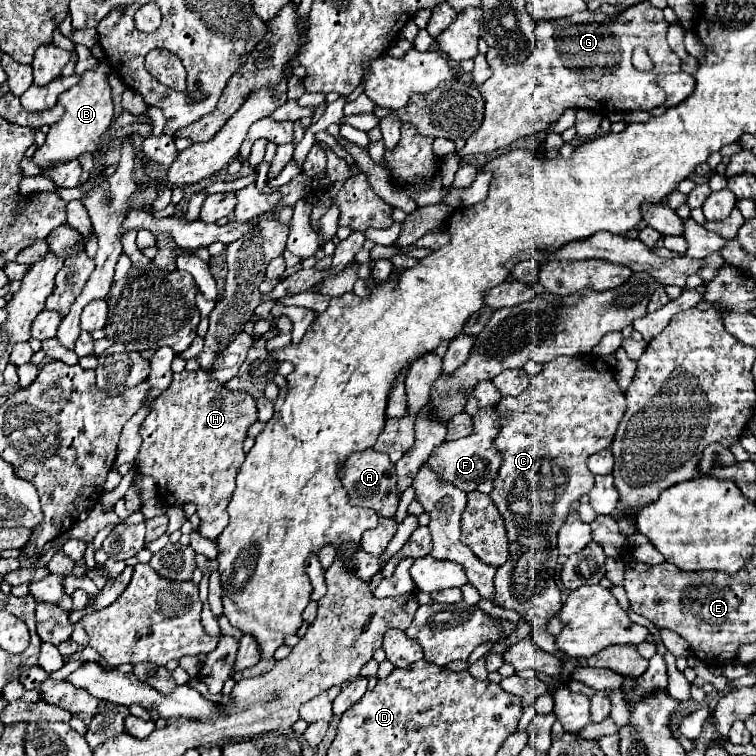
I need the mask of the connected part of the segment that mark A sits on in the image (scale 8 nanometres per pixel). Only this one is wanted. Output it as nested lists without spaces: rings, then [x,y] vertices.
[[[365,449],[365,451],[357,451],[351,453],[339,467],[337,467],[339,479],[347,491],[349,497],[349,505],[357,505],[357,507],[369,507],[377,513],[381,513],[383,517],[393,517],[397,511],[397,503],[399,503],[399,495],[395,489],[395,465],[389,461],[389,457],[385,453],[377,453],[373,449]]]

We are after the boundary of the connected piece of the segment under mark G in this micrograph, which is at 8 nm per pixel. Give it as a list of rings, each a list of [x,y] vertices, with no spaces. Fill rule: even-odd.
[[[649,1],[637,3],[617,17],[585,11],[555,21],[537,21],[537,47],[519,65],[505,65],[495,49],[487,51],[491,77],[479,85],[485,99],[485,119],[467,139],[459,157],[487,153],[513,143],[519,137],[547,129],[565,109],[587,109],[597,115],[651,111],[665,103],[665,93],[657,85],[659,75],[677,73],[681,59],[667,45],[669,23],[663,11]],[[643,47],[653,61],[653,69],[643,73],[631,63],[629,49]]]

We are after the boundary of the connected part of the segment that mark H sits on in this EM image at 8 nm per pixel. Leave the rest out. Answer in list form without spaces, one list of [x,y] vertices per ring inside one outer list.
[[[183,369],[181,373],[173,373],[171,385],[151,403],[149,415],[139,427],[139,435],[143,443],[135,457],[135,467],[137,471],[155,479],[157,495],[165,505],[183,507],[195,503],[197,515],[201,519],[197,531],[201,533],[201,537],[215,541],[229,523],[227,503],[235,489],[237,469],[245,461],[243,441],[247,437],[247,429],[255,421],[257,421],[257,409],[255,409],[255,399],[251,395],[243,391],[229,391],[223,385],[211,381],[211,371]]]

